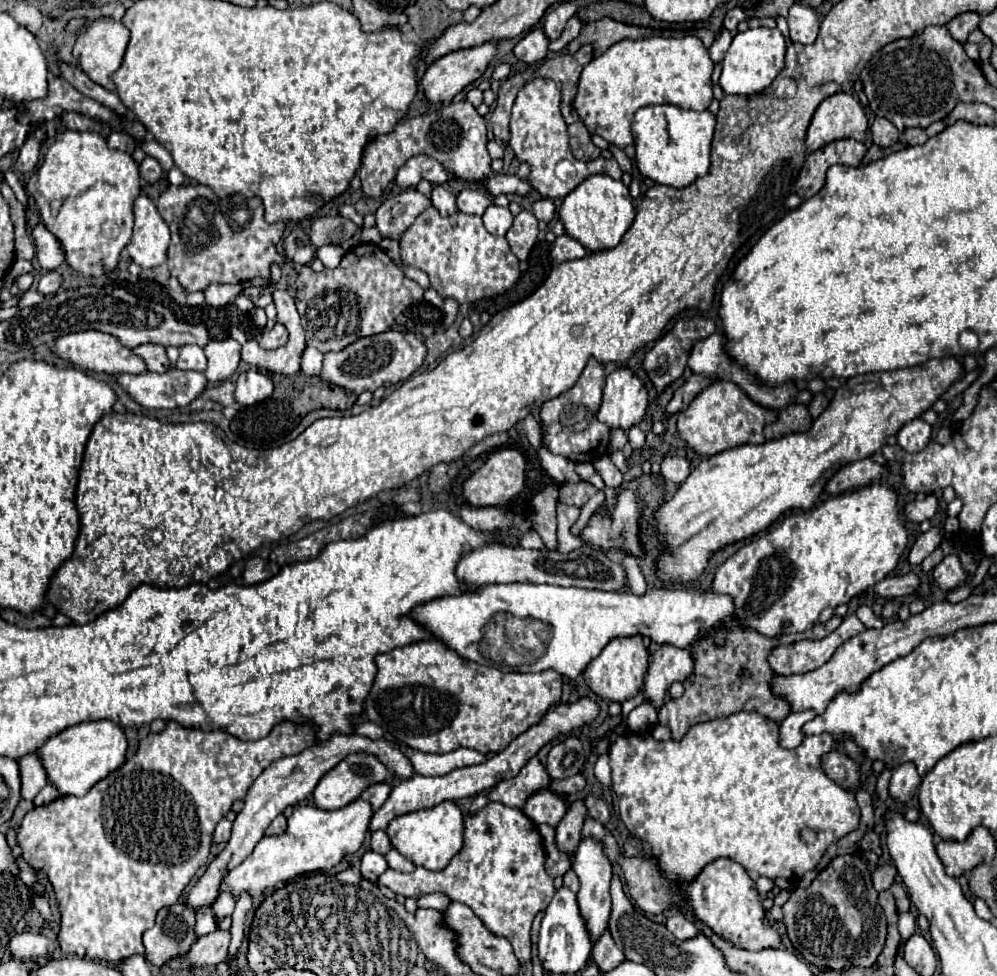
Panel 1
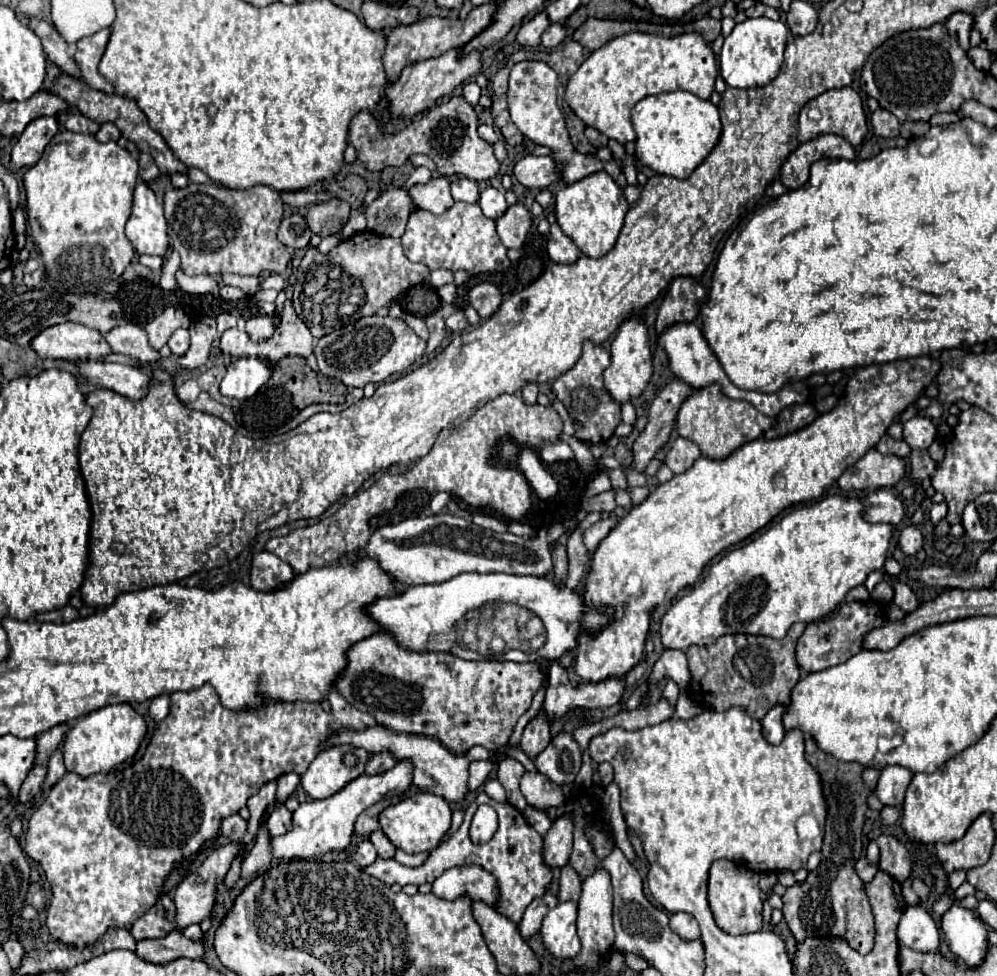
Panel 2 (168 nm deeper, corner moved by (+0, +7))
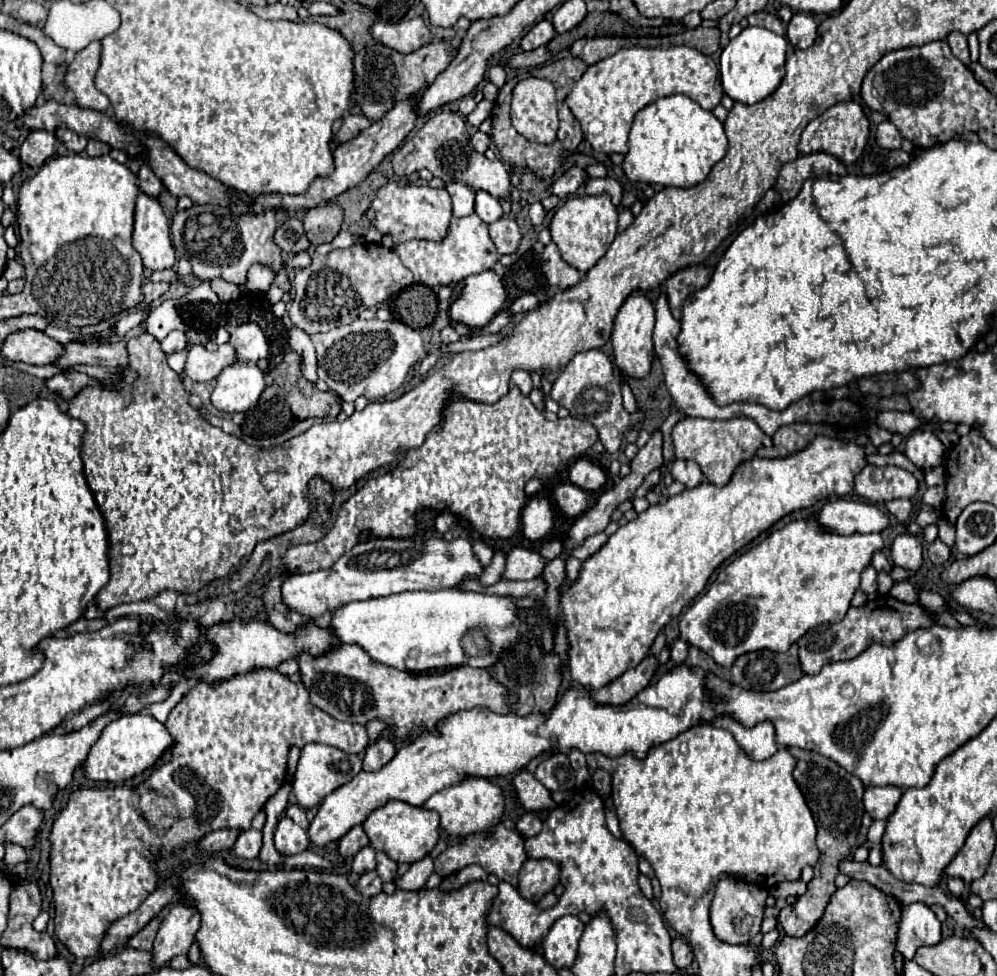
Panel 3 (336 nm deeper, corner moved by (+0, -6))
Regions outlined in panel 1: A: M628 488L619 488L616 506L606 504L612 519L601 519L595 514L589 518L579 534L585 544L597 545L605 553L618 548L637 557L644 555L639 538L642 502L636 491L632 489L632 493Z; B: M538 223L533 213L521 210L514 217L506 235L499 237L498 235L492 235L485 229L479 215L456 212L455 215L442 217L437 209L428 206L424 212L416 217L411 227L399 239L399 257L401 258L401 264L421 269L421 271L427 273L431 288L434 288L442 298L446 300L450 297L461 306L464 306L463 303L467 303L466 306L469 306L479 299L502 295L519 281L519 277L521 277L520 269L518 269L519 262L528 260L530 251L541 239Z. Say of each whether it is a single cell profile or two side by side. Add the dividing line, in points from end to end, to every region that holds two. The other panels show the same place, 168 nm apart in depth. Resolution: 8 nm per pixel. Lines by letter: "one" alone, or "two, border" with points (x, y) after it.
A: one
B: two, border (505, 236), (510, 251), (519, 261)

